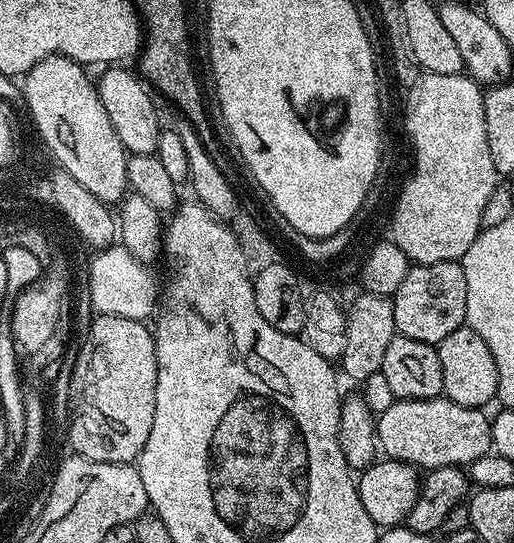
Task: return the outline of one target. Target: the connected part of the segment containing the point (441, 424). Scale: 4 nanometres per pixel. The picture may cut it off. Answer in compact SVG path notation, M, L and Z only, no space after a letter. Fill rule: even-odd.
M433 397L432 399L397 399L389 402L391 405L376 417L376 445L382 449L387 458L392 461L403 461L413 465L422 471L429 471L436 467L448 467L456 465L468 467L480 455L491 452L492 431L490 430L491 418L485 417L482 409L472 407L460 407L460 403L452 403L445 397Z

